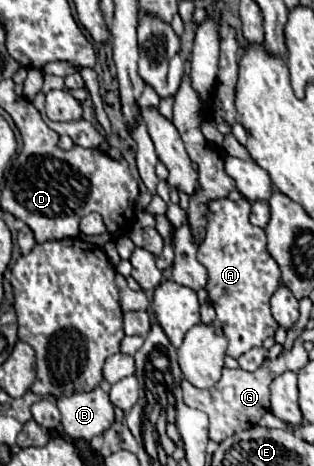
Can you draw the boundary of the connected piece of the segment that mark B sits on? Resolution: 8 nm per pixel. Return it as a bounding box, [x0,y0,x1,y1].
[58,387,114,441]

